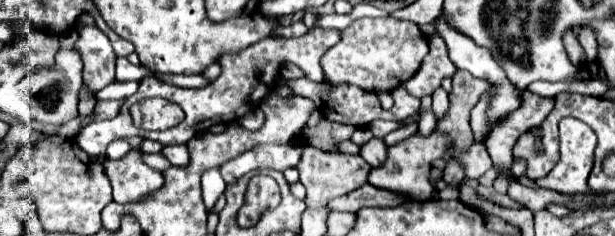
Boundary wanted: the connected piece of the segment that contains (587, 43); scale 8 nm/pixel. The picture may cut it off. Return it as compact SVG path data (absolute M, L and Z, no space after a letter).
M582 28L582 30L580 30L580 36L578 36L578 40L580 40L582 48L586 50L586 56L588 56L588 64L590 64L590 62L594 62L594 60L596 60L596 48L598 48L594 32L592 32L590 28Z

